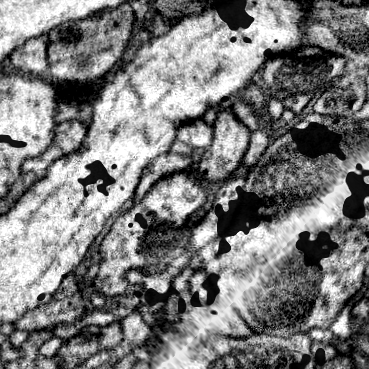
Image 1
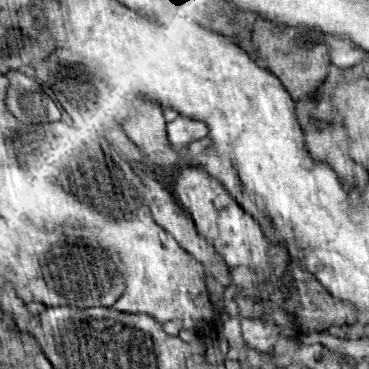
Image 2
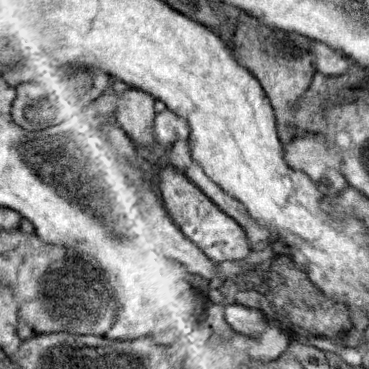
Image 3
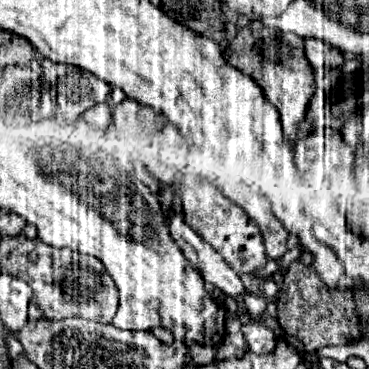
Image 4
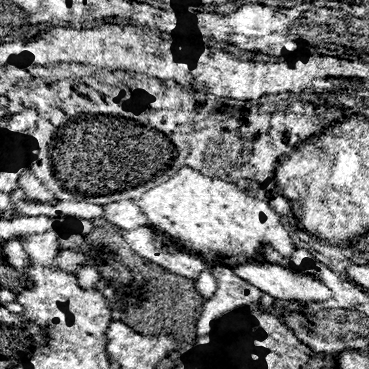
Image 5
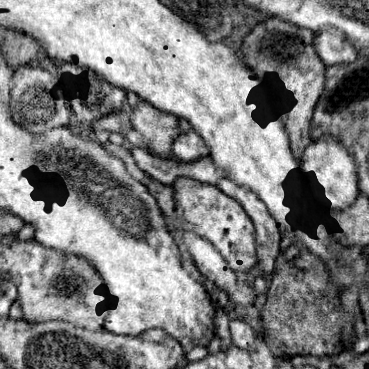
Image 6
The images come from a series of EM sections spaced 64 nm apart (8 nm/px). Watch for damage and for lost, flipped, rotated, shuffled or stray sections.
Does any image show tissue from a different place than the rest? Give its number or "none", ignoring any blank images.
5

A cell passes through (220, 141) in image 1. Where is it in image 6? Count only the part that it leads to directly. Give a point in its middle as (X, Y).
(161, 130)

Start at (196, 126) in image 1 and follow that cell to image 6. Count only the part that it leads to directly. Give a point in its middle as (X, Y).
(188, 148)

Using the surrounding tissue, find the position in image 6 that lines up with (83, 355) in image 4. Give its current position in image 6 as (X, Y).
(68, 359)

